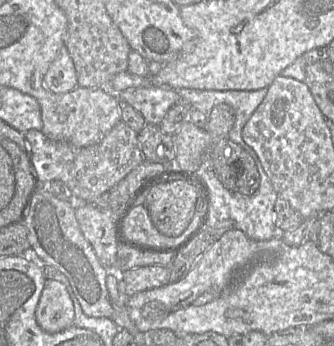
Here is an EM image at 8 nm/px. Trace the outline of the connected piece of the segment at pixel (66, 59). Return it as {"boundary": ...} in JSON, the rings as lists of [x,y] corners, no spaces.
{"boundary":[[[65,45],[49,66],[43,86],[54,94],[65,94],[78,86],[74,63]]]}

